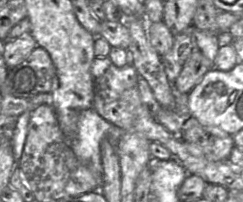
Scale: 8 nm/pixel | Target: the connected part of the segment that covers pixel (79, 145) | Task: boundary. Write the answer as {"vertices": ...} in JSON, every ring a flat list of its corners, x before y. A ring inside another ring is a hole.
{"vertices":[[93,108,85,110,78,121,77,136,70,141,72,150,80,162,87,165,93,173,102,173,100,145,104,138,119,142,121,128,103,119]]}

